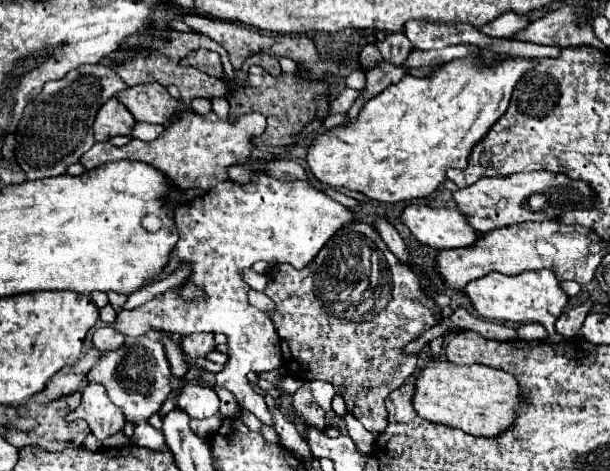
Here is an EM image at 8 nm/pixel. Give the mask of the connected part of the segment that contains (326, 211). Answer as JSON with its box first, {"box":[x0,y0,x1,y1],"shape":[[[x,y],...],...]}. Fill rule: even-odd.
{"box":[115,174,355,426],"shape":[[[267,174],[253,176],[247,184],[221,182],[201,198],[175,210],[175,225],[179,232],[175,250],[181,251],[177,252],[181,264],[193,262],[193,272],[187,282],[201,286],[205,290],[205,300],[193,304],[183,302],[177,296],[179,288],[175,288],[131,312],[117,314],[115,330],[125,336],[143,336],[149,330],[185,336],[193,332],[227,334],[228,361],[225,370],[215,376],[217,386],[227,388],[241,410],[249,410],[263,424],[273,426],[263,396],[251,388],[245,376],[247,372],[277,370],[283,366],[279,336],[271,320],[247,302],[249,286],[243,282],[241,270],[251,268],[259,260],[273,266],[285,262],[301,270],[337,230],[355,220],[355,214],[347,206],[335,202],[311,182],[275,180]]]}

